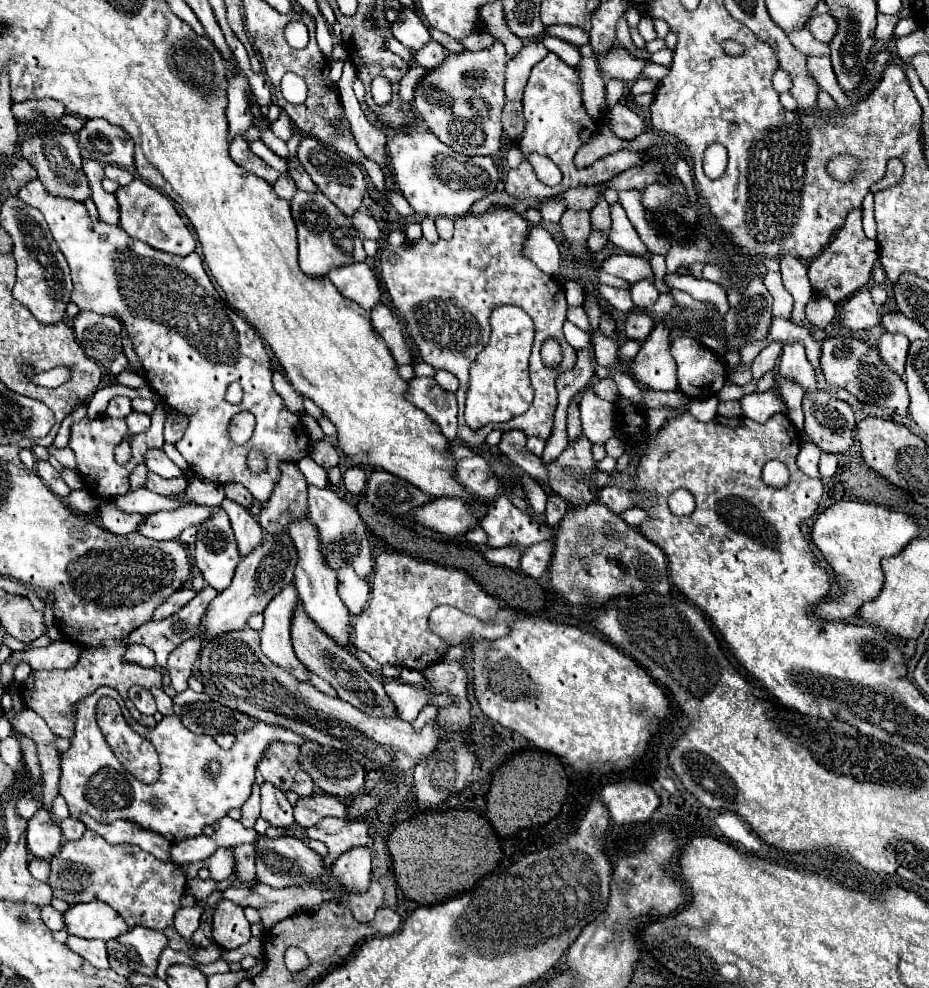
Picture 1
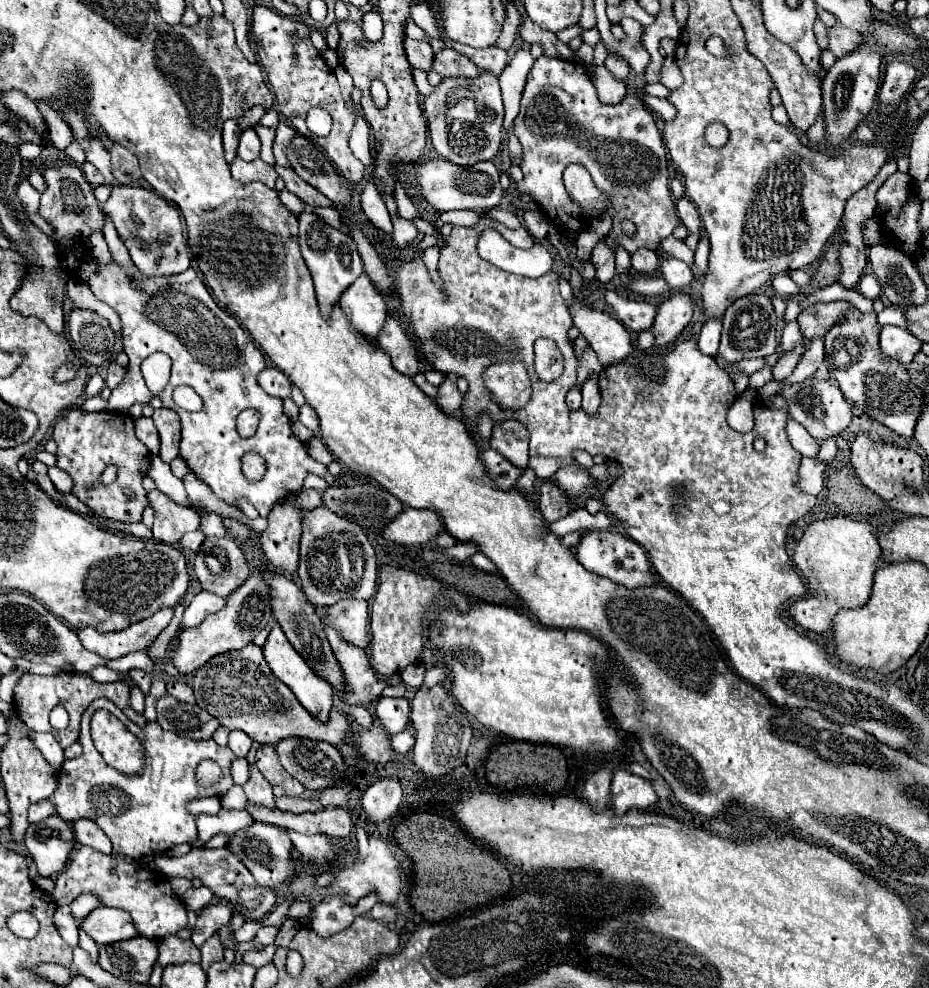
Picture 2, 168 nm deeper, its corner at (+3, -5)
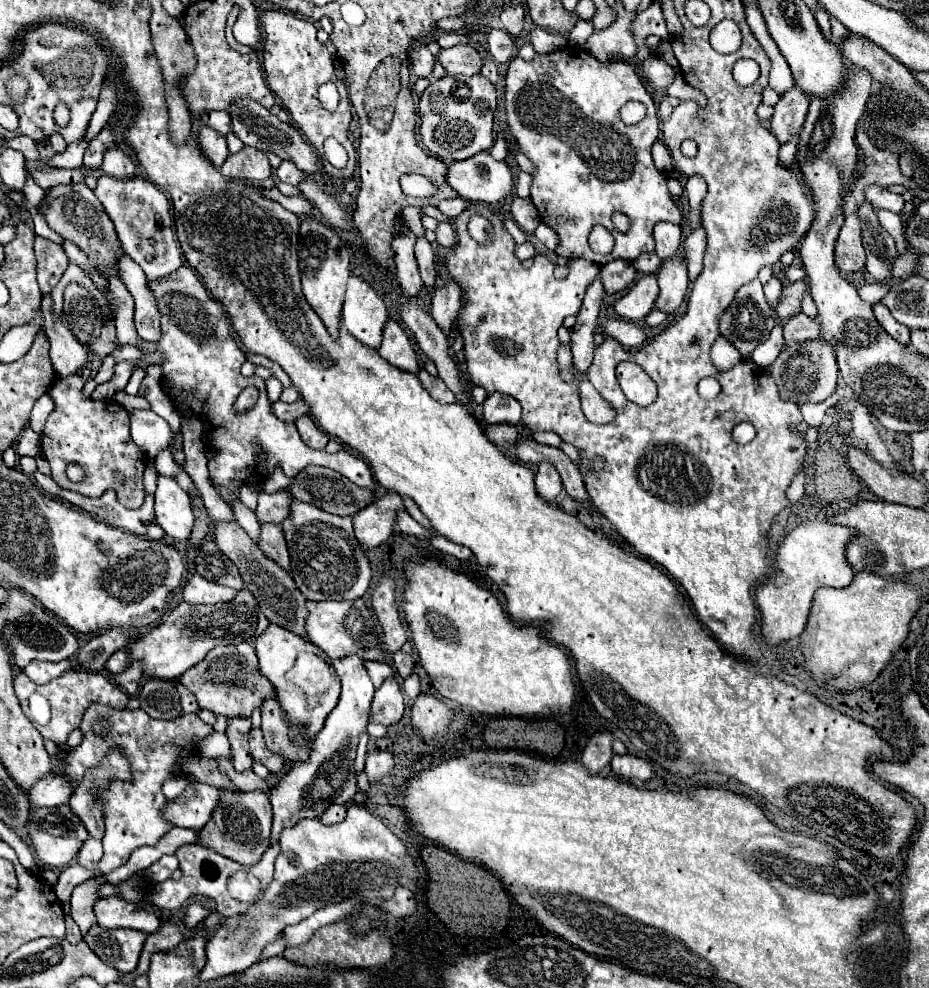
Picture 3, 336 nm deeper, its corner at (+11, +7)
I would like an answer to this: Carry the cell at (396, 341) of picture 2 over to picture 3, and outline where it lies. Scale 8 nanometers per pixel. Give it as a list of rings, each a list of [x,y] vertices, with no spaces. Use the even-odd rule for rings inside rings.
[[[392,318],[384,326],[382,344],[378,348],[378,354],[400,370],[406,370],[412,374],[418,372],[418,360],[412,350],[412,344],[410,344],[404,328]]]

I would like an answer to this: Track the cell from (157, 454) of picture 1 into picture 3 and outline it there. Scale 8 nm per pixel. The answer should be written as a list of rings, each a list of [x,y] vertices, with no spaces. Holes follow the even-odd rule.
[[[158,476],[156,488],[156,520],[158,526],[174,540],[186,540],[192,532],[194,512],[190,496],[168,476]]]

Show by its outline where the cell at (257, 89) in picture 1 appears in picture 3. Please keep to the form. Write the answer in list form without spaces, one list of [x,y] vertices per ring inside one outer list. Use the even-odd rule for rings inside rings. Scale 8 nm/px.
[[[208,112],[208,116],[202,116],[202,124],[212,126],[214,130],[218,130],[220,134],[228,134],[230,126],[232,126],[232,118],[228,116],[228,112]]]

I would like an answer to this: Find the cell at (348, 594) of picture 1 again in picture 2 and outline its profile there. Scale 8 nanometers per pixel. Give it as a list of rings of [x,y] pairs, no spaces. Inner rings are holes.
[[[340,600],[340,604],[328,610],[326,622],[336,632],[340,632],[342,640],[362,650],[368,650],[370,622],[368,622],[368,606],[364,600]]]

